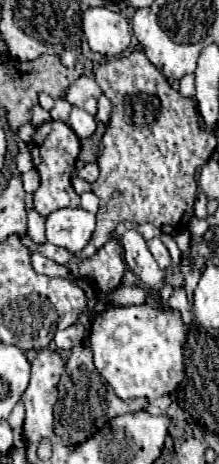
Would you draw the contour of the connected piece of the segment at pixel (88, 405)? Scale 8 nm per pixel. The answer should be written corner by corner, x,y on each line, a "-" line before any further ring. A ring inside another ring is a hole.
79,343
71,349
67,359
67,369
59,381
59,401
55,405
55,433
69,445
77,445
101,429
107,419
129,413
129,401
119,399
113,389
101,379
99,371
93,365
93,353
87,343

